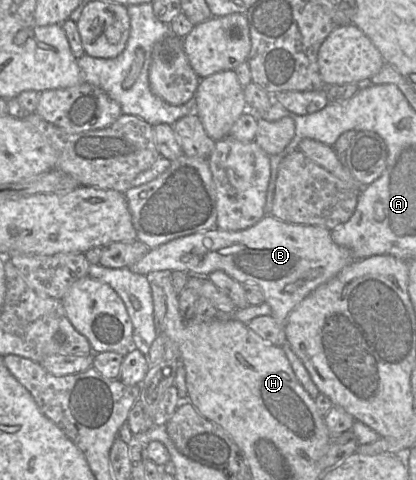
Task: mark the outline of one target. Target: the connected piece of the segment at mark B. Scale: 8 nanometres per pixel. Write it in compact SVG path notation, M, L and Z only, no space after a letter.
M265 215L259 222L244 230L225 231L215 227L210 230L196 232L187 236L179 237L171 241L168 241L158 247L150 249L144 257L142 257L139 261L137 261L134 265L131 266L131 270L135 273L147 276L149 281L151 281L151 278L155 273L161 271L183 271L188 273L189 275L208 276L213 271L222 270L241 284L255 283L259 285L263 291L265 302L271 307L271 316L275 318L277 322L285 323L291 311L304 298L306 298L317 287L334 278L345 266L350 264L352 261L354 261L354 258L351 252L347 248L338 246L334 243L331 237L330 230L320 226L292 224L281 221L272 215Z

